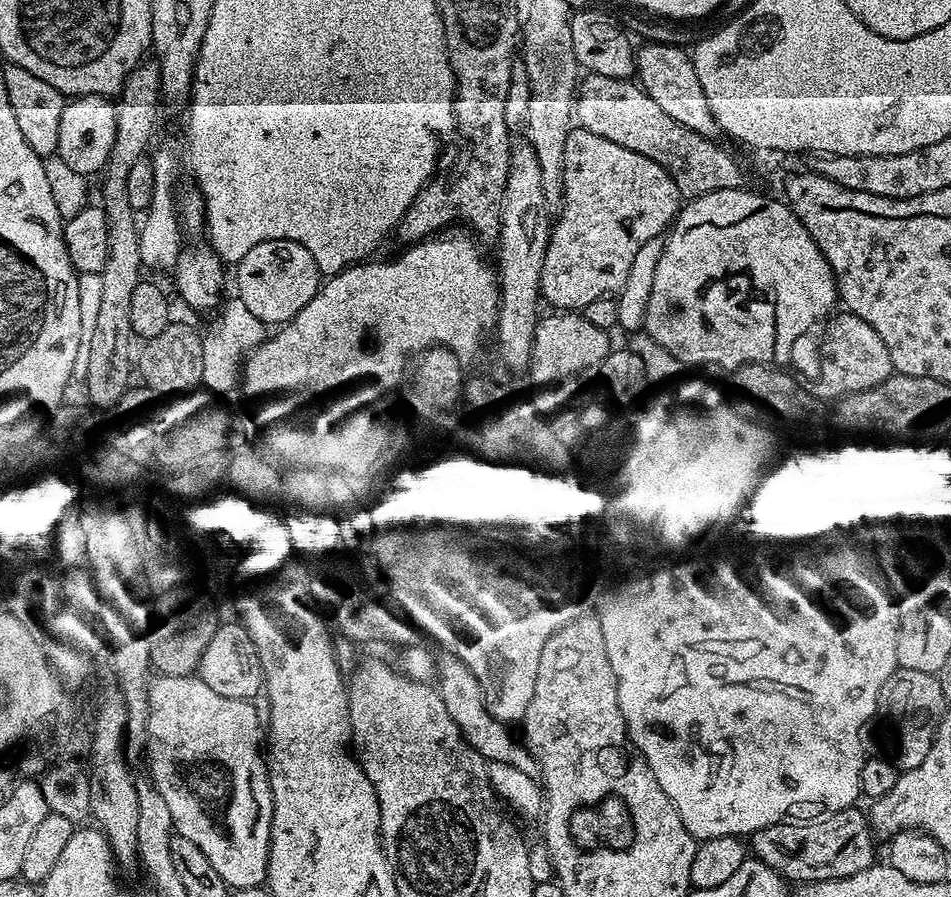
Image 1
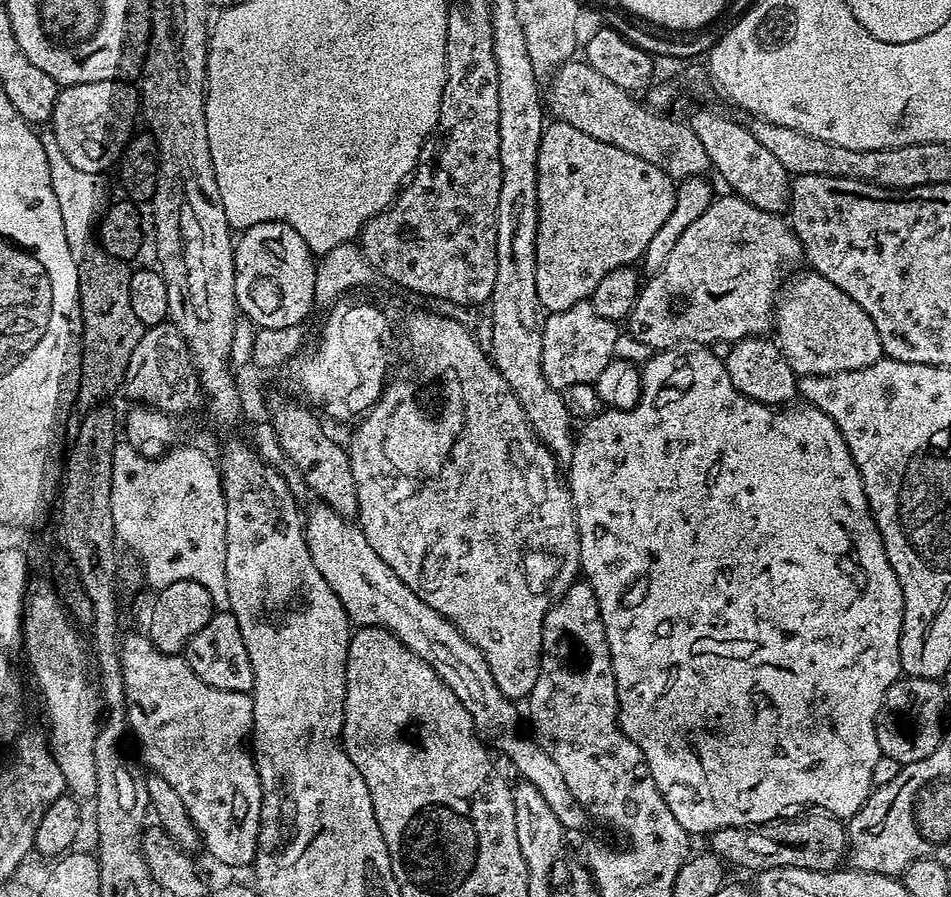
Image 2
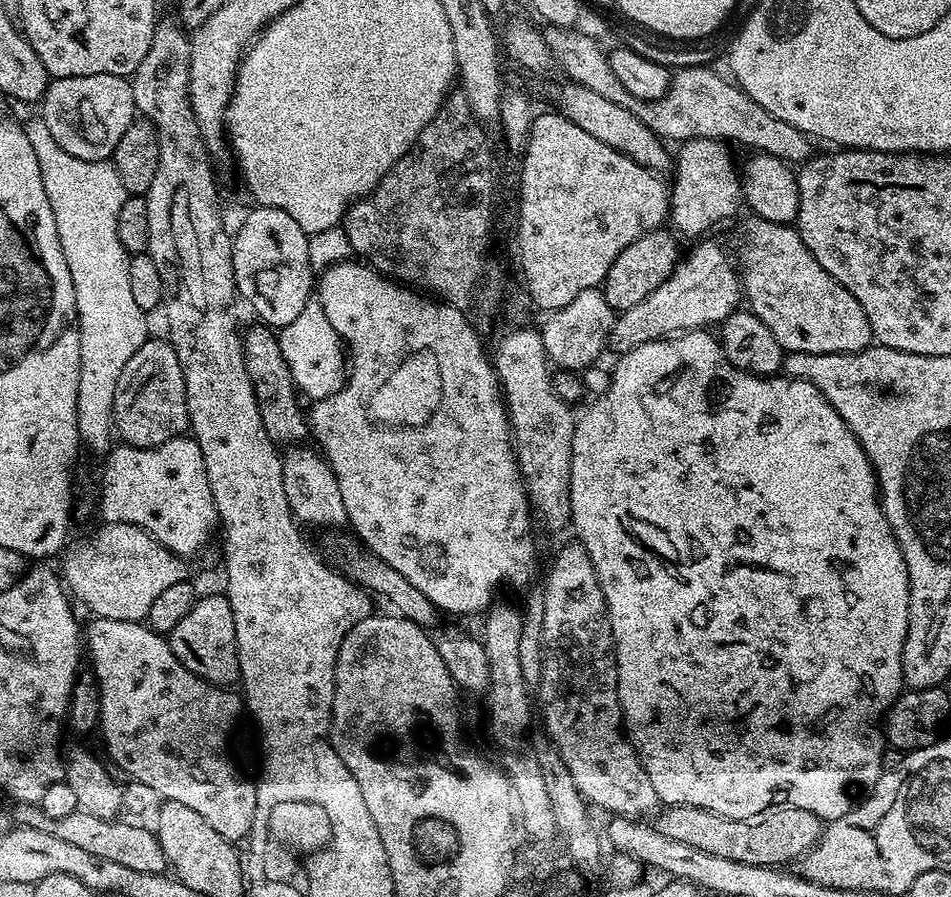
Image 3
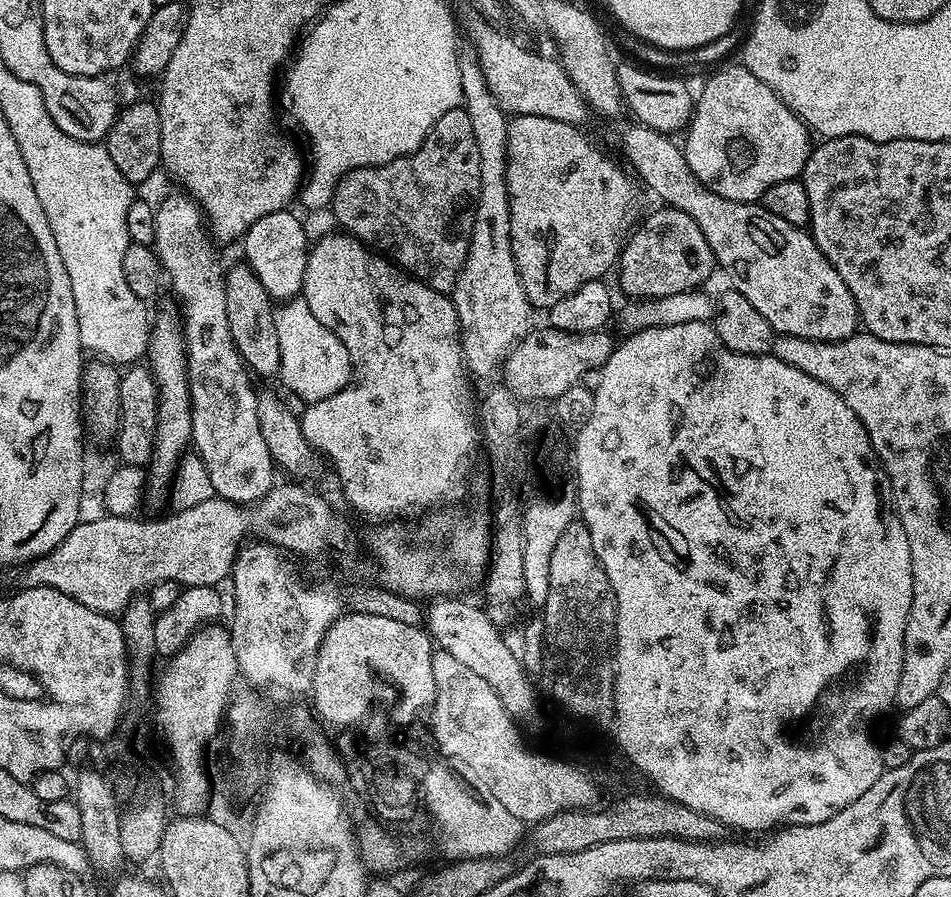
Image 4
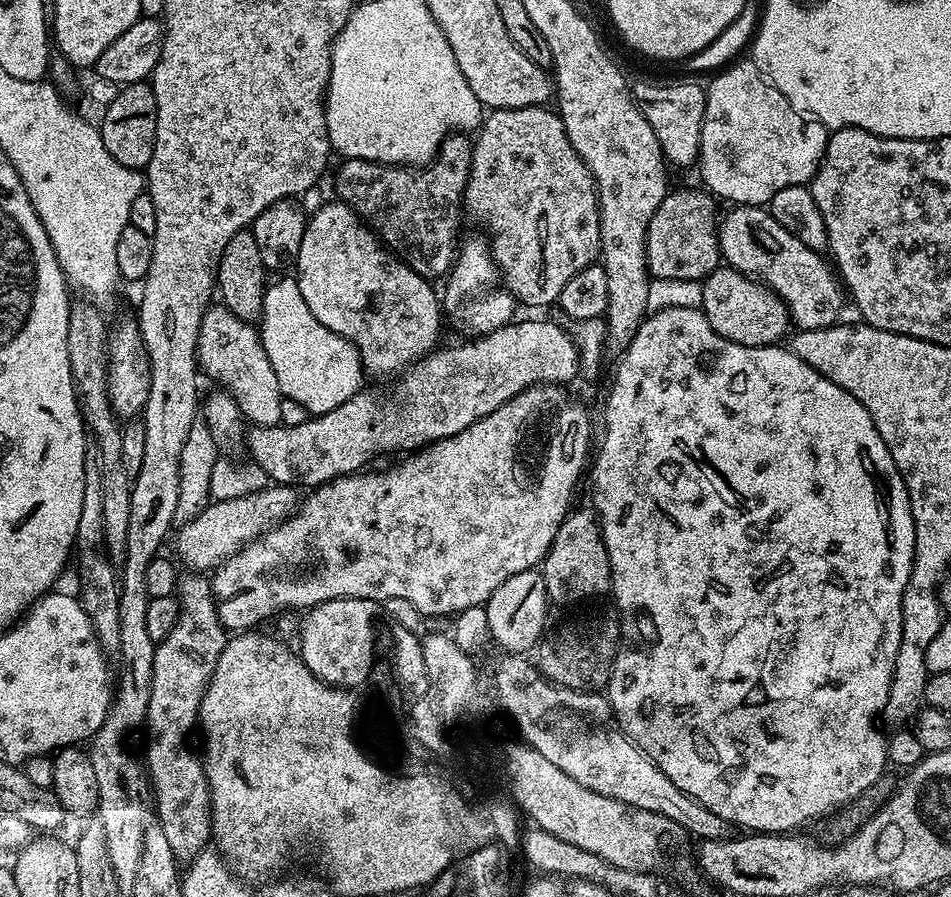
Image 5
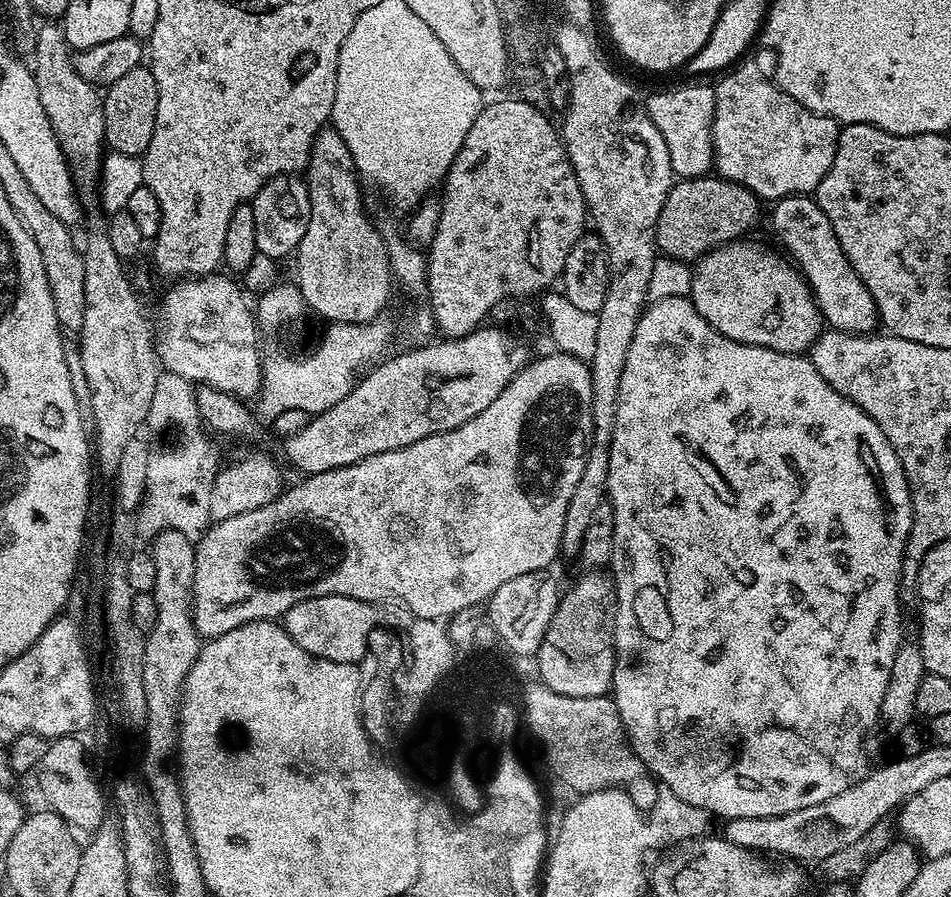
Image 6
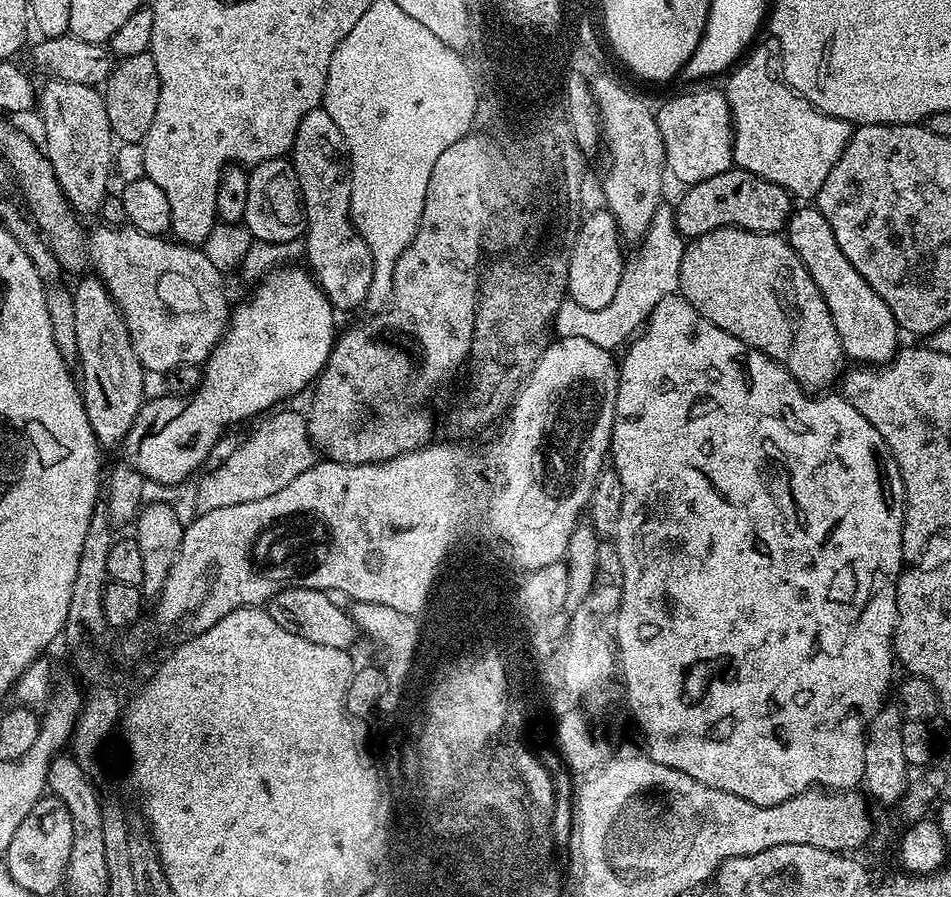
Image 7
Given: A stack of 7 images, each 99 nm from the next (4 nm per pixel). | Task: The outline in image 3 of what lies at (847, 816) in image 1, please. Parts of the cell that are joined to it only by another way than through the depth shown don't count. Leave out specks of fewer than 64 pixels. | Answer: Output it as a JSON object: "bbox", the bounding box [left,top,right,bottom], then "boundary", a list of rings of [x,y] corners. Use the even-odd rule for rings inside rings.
{"bbox":[654,804,822,868],"boundary":[[[677,804],[659,810],[654,827],[658,834],[670,838],[670,842],[682,842],[685,846],[694,846],[694,850],[703,850],[705,854],[730,858],[730,862],[742,862],[755,868],[788,866],[791,860],[792,863],[799,861],[820,841],[822,831],[822,822],[813,812],[791,806],[777,807],[771,814],[755,820],[731,820],[701,808]]]}

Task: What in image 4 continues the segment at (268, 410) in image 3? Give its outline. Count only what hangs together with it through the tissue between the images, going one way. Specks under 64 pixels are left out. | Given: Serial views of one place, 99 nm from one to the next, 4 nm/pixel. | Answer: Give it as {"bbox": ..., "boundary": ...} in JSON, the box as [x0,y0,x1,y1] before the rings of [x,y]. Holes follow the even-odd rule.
{"bbox":[224,262,282,376],"boundary":[[[239,262],[233,268],[229,267],[224,274],[226,286],[226,322],[230,326],[230,334],[238,354],[244,359],[249,373],[260,376],[280,375],[282,362],[275,316],[277,309],[271,296],[266,294],[266,288],[254,274],[247,263]]]}

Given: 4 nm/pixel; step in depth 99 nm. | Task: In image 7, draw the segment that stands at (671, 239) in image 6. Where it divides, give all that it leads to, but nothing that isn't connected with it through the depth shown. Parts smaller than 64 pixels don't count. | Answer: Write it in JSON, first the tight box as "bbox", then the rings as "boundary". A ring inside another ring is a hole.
{"bbox":[675,166,794,238],"boundary":[[[735,166],[727,168],[706,182],[698,182],[687,189],[680,204],[675,205],[677,230],[685,238],[695,238],[719,228],[745,228],[751,232],[783,233],[794,211],[794,198],[774,182],[758,178]]]}

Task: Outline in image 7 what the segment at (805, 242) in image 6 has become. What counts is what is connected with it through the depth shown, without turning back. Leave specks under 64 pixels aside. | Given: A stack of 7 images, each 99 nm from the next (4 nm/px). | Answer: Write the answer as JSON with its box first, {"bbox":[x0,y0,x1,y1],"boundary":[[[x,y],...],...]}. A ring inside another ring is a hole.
{"bbox":[786,206,902,366],"boundary":[[[815,206],[797,207],[788,220],[786,239],[794,254],[802,258],[806,270],[810,270],[810,278],[814,278],[822,298],[826,298],[845,357],[860,366],[887,364],[898,351],[896,339],[902,336],[901,329],[896,326],[890,306],[878,298],[874,286],[870,286],[870,282],[850,266],[850,258],[842,254],[834,230],[830,230],[830,222],[826,222],[820,209]]]}

